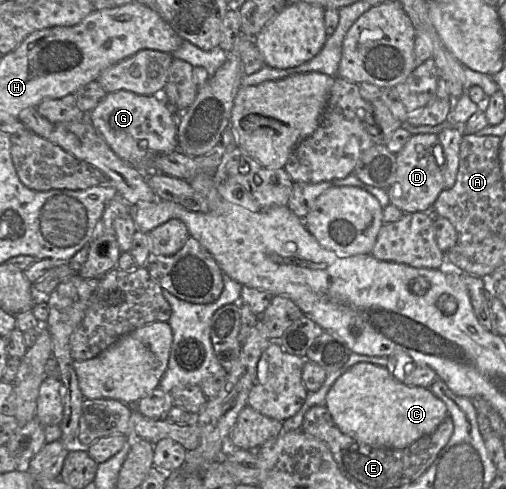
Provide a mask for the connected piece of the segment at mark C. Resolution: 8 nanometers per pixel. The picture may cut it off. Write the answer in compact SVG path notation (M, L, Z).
M357 363L339 377L325 398L339 430L374 448L402 449L430 435L448 416L444 402L429 388L408 386L396 381L387 368Z

